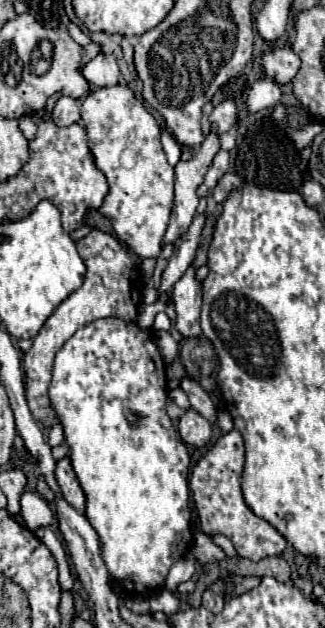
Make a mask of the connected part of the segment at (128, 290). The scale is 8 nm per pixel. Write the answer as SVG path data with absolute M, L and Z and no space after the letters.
M94 228L86 238L82 238L78 242L78 252L88 268L82 288L76 290L74 294L70 294L54 310L54 314L42 326L40 334L34 338L32 348L24 354L28 406L30 406L32 416L46 428L50 428L58 422L58 416L56 416L54 408L50 406L50 398L48 398L48 386L50 386L50 378L52 378L52 364L54 364L56 352L64 346L66 340L70 340L74 336L76 330L84 328L84 324L90 324L94 320L112 316L112 318L122 318L124 322L134 322L136 314L138 314L138 306L140 306L140 296L142 296L142 282L140 282L136 264L132 262L128 252L122 248L122 244L114 236Z

